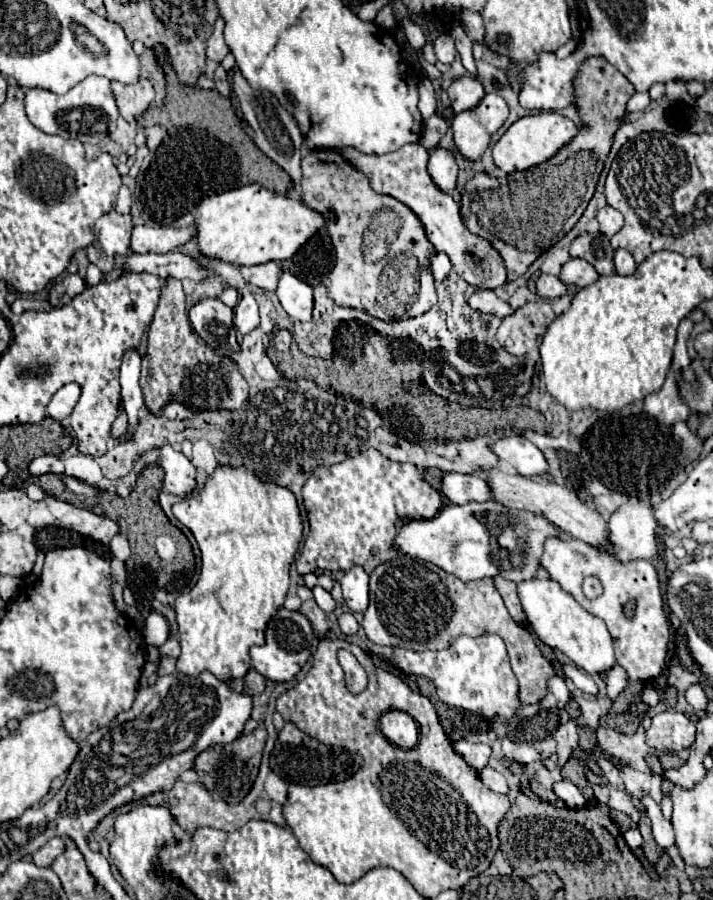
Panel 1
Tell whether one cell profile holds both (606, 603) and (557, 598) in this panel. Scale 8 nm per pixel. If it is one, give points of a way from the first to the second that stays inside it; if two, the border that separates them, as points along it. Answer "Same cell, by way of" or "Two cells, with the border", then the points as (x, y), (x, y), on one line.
Two cells, with the border (550, 577), (556, 580), (565, 592), (569, 592), (587, 612), (600, 618), (607, 625), (609, 634), (614, 642), (616, 665)

